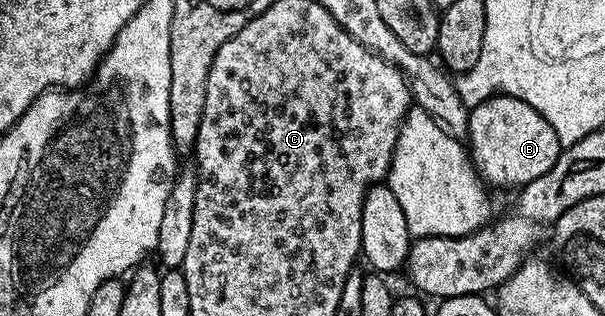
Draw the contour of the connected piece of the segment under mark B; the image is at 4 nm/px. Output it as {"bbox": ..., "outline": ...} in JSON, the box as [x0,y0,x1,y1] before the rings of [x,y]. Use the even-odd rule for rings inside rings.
{"bbox":[466,93,562,188],"outline":[[[501,93],[493,94],[482,104],[469,109],[466,142],[477,174],[489,187],[522,188],[530,184],[530,180],[538,180],[542,172],[550,172],[562,149],[554,128],[546,124],[537,110],[522,100]]]}

